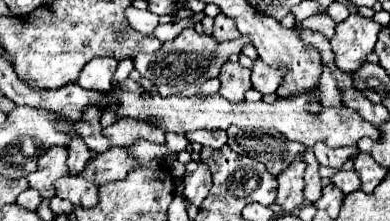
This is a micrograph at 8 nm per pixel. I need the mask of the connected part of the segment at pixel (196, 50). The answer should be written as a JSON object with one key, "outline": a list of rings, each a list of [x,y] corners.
{"outline":[[[183,29],[173,41],[163,43],[163,49],[159,49],[159,53],[153,53],[153,55],[141,53],[133,61],[135,61],[135,69],[145,79],[149,79],[163,97],[165,95],[193,95],[201,87],[203,81],[219,75],[219,69],[227,61],[229,55],[233,53],[239,55],[241,49],[249,43],[251,43],[251,37],[245,37],[245,35],[233,41],[217,43],[209,35],[197,35],[193,29]]]}

